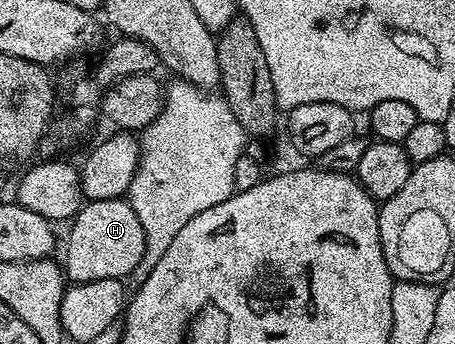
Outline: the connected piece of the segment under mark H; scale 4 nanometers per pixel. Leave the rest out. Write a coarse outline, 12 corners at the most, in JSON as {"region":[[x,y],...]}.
{"region":[[127,199],[89,200],[62,259],[71,283],[124,280],[146,238]]}

